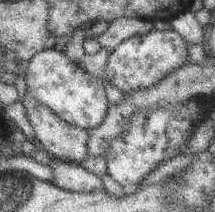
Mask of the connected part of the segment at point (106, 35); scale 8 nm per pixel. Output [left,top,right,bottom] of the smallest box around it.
[86,17,153,52]

